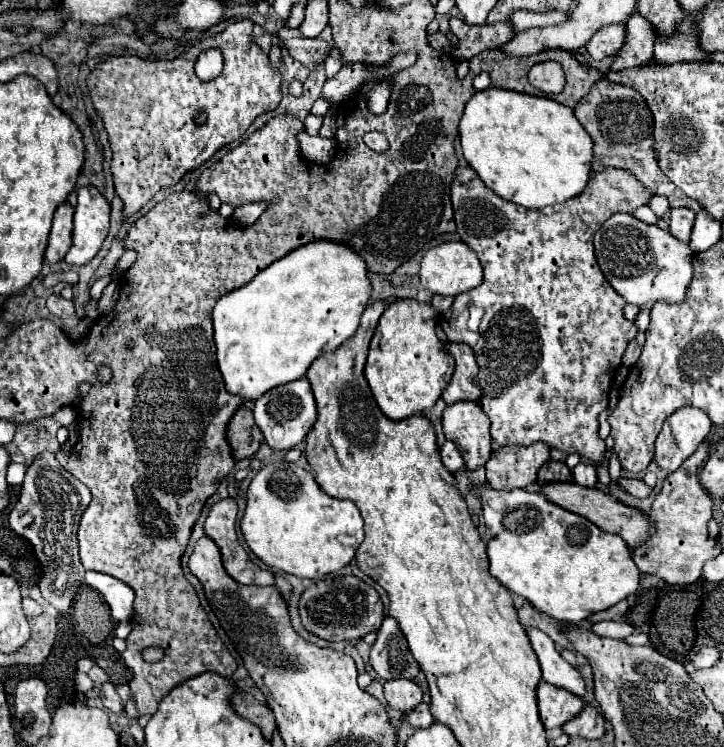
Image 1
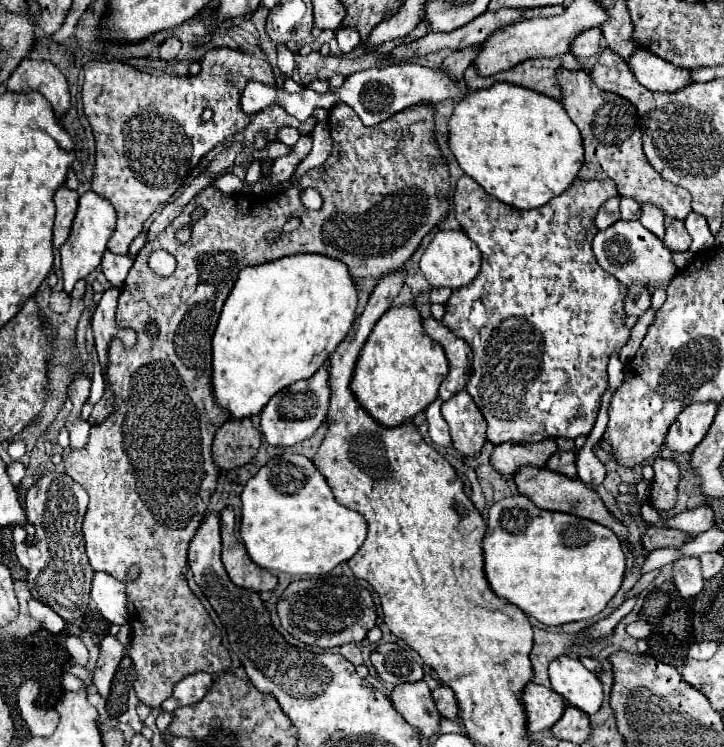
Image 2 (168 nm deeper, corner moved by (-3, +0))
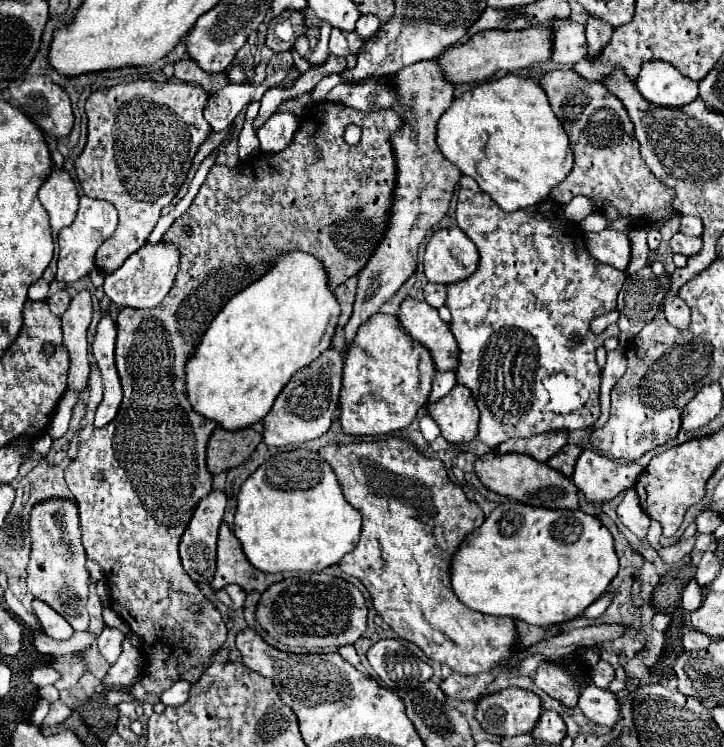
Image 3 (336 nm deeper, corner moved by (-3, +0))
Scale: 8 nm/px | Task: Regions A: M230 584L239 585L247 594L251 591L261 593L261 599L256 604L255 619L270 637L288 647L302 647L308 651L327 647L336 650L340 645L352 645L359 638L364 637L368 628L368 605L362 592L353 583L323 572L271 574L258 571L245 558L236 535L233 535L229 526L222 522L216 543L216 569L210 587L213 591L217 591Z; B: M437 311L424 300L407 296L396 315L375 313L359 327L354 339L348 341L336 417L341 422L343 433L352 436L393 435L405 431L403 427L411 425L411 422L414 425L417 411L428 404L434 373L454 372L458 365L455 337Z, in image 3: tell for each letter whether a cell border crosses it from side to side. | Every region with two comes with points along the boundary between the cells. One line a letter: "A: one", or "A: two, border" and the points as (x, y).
A: two, border (285, 574), (281, 580), (273, 582), (262, 594)
B: two, border (396, 315), (400, 326), (428, 352), (436, 370)

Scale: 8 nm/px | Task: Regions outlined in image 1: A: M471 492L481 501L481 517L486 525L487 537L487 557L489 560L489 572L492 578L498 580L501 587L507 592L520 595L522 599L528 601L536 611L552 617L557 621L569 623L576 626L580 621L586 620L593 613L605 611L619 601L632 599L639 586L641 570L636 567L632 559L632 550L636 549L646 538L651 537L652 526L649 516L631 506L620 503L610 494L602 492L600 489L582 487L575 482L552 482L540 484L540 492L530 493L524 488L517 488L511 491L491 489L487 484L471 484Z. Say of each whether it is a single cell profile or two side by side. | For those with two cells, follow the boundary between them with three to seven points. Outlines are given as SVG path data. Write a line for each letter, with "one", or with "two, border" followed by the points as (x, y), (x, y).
A: two, border (539, 493), (551, 502), (584, 516), (600, 528), (617, 534), (631, 551)

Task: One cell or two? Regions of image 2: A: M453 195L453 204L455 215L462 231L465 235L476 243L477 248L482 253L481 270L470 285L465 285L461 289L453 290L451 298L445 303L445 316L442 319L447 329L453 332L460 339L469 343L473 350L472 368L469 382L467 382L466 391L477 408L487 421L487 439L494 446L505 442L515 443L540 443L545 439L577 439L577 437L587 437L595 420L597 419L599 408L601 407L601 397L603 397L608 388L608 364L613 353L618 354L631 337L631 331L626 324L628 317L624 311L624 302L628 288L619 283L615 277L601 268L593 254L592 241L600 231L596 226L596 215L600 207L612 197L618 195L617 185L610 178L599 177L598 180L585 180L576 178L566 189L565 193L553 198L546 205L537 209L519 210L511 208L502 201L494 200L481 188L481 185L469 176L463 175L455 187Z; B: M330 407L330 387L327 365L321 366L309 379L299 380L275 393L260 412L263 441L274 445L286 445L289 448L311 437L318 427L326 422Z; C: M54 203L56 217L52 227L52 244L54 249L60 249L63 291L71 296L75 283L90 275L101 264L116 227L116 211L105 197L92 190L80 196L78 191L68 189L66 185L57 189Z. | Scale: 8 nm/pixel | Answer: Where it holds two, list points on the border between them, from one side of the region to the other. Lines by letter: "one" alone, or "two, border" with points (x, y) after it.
A: one
B: one
C: two, border (80, 196), (70, 232), (60, 248)

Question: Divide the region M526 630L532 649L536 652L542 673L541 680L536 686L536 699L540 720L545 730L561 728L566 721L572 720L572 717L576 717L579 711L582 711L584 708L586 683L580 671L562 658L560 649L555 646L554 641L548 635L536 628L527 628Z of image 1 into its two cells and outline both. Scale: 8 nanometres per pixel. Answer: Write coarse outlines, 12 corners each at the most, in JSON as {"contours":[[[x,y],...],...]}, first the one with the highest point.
{"contours":[[[526,630],[541,680],[584,700],[580,671],[562,658],[548,635]],[[540,680],[538,714],[544,729],[576,717],[585,701]]]}

